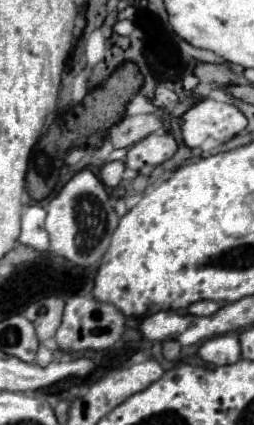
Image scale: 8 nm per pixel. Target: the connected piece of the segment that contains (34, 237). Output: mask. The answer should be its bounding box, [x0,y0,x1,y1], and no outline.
[19,205,49,251]

